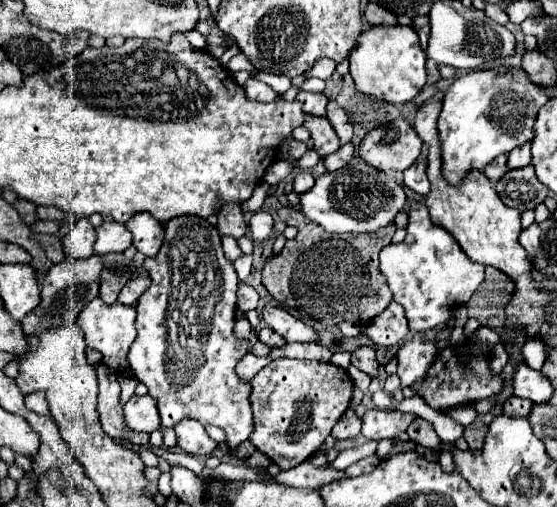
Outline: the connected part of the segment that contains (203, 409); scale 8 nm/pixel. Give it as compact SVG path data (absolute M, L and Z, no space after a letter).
M180 215L164 225L164 233L166 237L158 255L148 257L144 261L144 269L148 271L152 285L140 295L136 305L138 337L128 353L132 373L140 383L148 387L148 395L152 395L158 401L158 411L164 427L174 427L178 421L190 417L200 421L202 425L216 425L224 429L226 443L230 449L230 453L224 455L224 463L254 471L258 483L262 485L276 485L278 481L268 473L266 467L252 467L248 463L248 457L234 457L232 453L254 431L248 401L250 385L242 383L234 373L238 359L248 351L248 341L238 343L232 331L236 311L236 289L238 289L238 275L234 271L234 265L224 257L218 229L210 225L208 219L196 219L196 215Z

